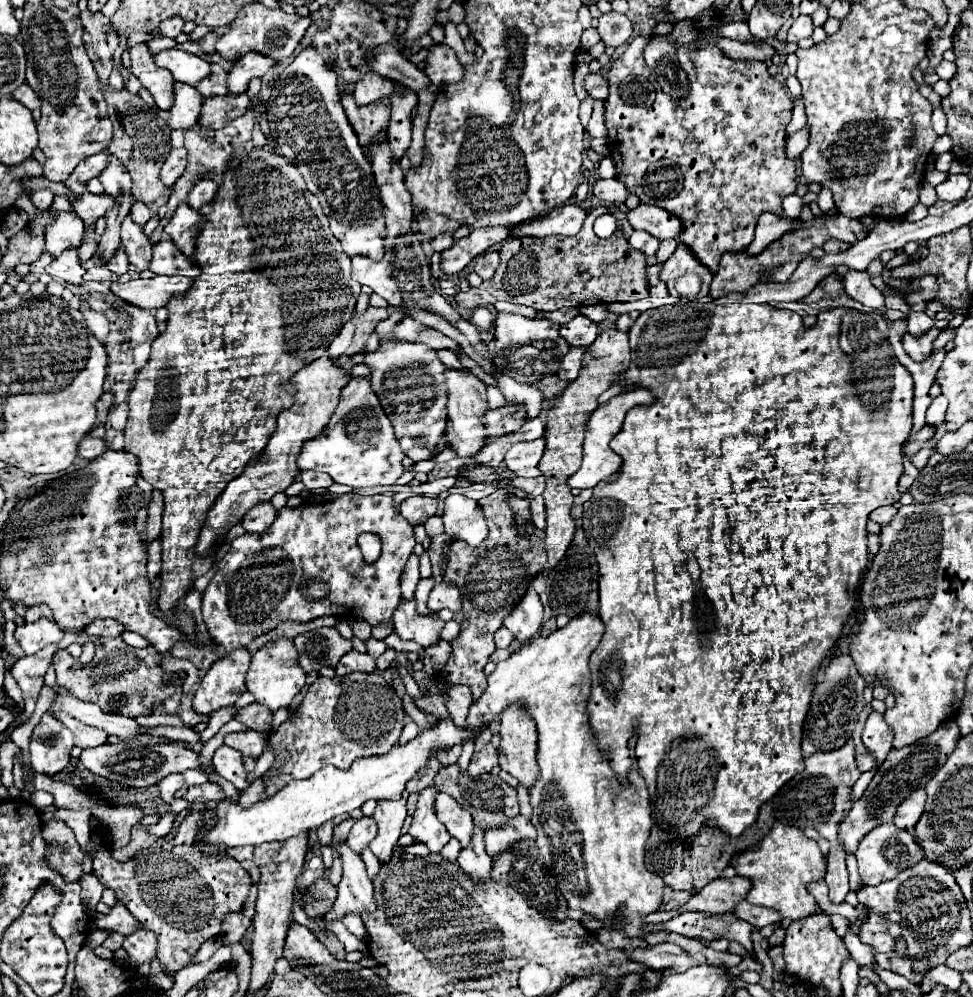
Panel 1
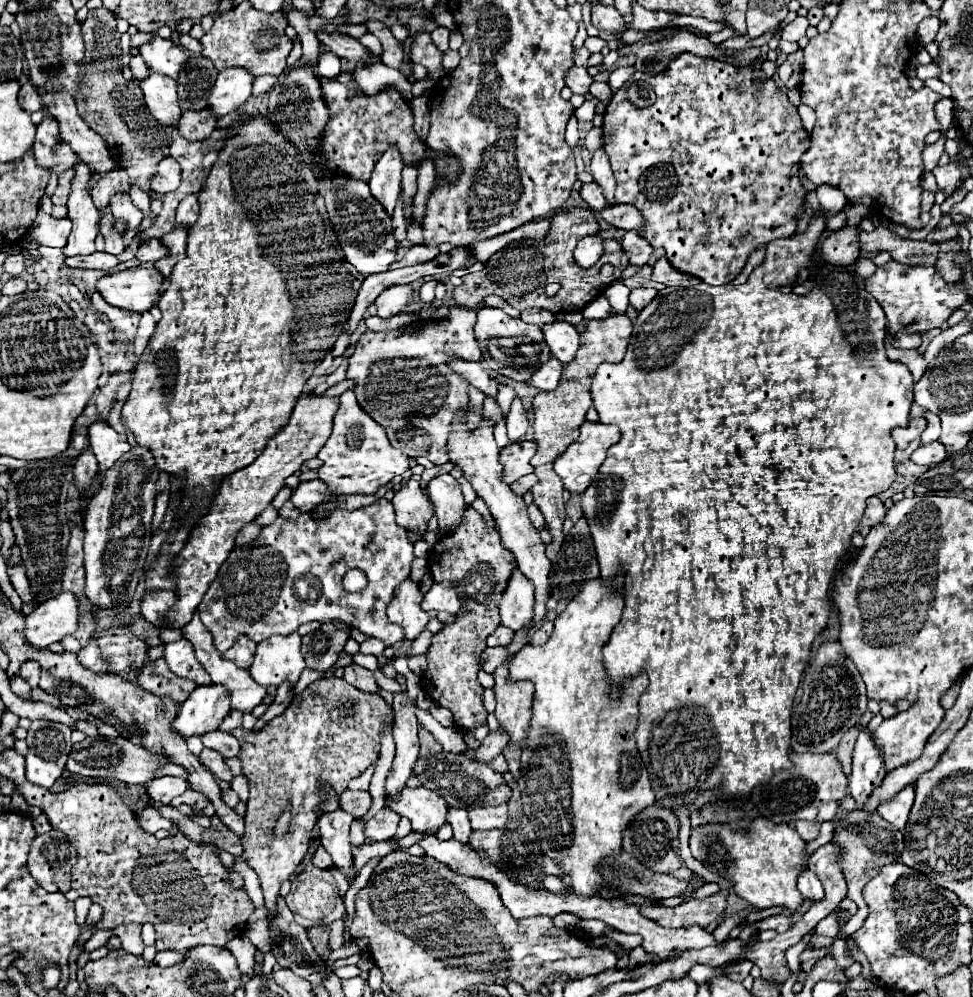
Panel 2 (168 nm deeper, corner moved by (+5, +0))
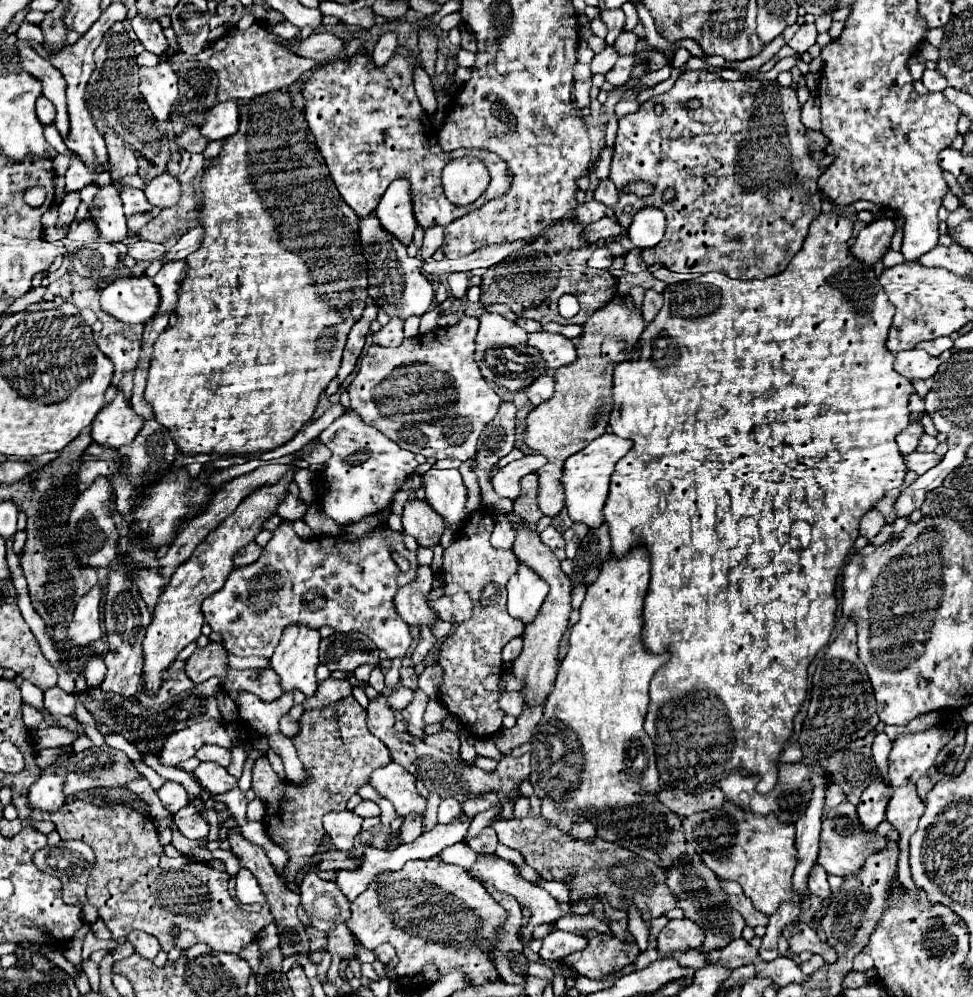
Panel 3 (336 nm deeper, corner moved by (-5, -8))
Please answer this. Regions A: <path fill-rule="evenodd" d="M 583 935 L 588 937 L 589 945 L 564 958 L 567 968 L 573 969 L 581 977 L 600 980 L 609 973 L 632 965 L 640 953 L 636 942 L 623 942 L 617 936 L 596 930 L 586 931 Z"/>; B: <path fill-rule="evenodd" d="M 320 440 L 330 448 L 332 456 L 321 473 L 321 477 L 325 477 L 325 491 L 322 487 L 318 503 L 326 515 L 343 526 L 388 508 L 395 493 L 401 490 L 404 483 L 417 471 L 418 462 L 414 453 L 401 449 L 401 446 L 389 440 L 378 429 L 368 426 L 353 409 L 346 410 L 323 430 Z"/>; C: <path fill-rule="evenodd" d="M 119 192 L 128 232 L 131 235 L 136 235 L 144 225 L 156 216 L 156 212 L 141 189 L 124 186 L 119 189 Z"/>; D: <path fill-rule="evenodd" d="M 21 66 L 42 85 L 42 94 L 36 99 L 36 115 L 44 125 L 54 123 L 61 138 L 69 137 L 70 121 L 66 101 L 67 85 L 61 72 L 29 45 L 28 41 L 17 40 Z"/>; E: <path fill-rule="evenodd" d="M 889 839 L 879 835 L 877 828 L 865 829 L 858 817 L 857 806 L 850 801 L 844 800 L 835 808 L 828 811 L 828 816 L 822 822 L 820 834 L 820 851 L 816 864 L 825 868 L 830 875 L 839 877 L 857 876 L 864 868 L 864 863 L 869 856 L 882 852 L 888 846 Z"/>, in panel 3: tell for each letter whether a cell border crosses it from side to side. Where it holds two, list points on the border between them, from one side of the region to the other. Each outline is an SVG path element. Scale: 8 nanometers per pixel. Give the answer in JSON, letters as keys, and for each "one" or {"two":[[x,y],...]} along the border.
{"A":"one","B":"one","C":{"two":[[153,209],[145,212],[135,212],[126,218]]},"D":{"two":[[41,94],[55,109],[54,122]]},"E":"one"}

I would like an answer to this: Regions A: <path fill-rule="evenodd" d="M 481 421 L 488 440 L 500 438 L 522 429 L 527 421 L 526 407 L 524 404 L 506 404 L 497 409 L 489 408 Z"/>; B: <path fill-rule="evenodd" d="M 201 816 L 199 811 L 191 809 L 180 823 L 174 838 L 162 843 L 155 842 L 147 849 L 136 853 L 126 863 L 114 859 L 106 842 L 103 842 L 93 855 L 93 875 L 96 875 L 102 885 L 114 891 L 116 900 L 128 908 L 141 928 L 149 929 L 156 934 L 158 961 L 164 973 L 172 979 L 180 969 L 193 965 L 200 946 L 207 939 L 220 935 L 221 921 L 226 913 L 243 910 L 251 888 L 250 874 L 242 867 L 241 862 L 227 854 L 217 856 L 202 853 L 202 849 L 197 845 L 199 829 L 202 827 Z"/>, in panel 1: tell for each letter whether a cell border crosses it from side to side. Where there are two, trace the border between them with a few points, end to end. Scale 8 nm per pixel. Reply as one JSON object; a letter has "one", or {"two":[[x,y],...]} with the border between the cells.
{"A":"one","B":"one"}

